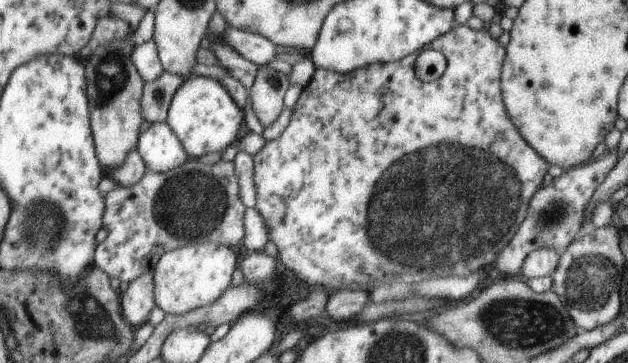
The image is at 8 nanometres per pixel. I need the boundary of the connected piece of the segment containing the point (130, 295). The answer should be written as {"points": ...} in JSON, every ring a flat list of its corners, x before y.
{"points":[[152,273,140,274,135,281,128,284,128,288,120,293,122,316,132,326,142,326,149,320,148,314,154,310,154,286,152,282]]}

